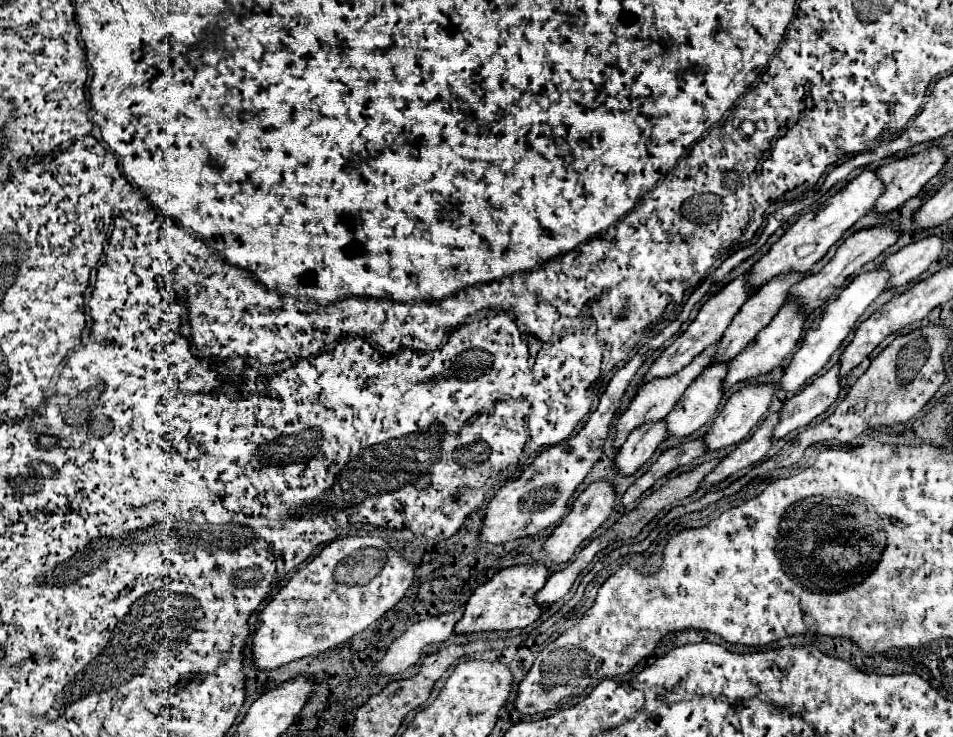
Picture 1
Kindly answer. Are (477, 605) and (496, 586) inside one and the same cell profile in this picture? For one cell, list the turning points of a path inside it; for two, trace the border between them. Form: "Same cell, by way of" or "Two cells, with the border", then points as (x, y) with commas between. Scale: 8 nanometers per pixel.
Same cell, by way of (477, 604)

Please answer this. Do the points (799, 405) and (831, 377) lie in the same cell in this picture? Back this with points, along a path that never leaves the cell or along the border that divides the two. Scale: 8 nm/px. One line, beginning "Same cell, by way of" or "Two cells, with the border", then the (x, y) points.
Same cell, by way of (815, 390)

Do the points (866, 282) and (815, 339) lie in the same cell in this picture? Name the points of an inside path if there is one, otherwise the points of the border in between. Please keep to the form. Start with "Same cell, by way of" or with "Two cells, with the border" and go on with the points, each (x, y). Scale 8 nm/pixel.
Same cell, by way of (839, 312)

